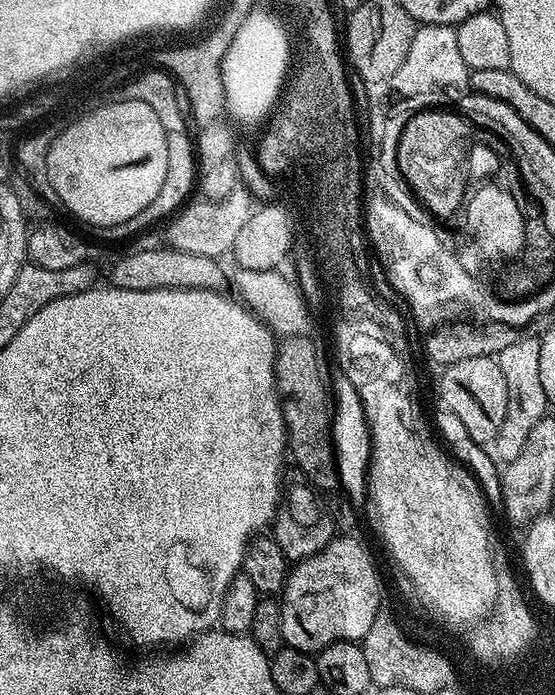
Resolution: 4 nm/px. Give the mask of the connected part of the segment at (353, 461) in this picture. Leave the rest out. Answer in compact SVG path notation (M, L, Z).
M338 362L332 363L330 370L330 394L334 399L332 404L332 443L334 463L339 472L341 491L346 495L347 503L353 509L361 509L367 501L367 475L370 454L372 452L371 425L365 420L360 395L350 380L346 377Z

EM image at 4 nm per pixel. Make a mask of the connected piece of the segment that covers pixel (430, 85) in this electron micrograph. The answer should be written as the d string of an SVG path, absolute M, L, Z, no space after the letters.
M420 24L410 42L410 54L406 62L398 66L392 75L390 88L397 97L412 100L415 96L424 96L427 92L436 92L439 88L464 88L470 84L470 69L462 60L458 50L457 29L450 24Z

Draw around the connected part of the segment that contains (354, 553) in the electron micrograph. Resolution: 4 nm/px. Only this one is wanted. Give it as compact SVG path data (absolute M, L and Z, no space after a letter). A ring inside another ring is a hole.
M337 535L322 551L289 571L278 600L287 647L315 654L339 640L363 641L382 604L376 564L356 539L355 535Z

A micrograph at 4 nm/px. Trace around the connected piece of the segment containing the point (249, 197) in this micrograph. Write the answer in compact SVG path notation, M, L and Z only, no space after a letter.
M244 186L232 189L229 196L222 200L210 200L200 198L197 204L185 203L167 221L168 240L167 247L177 248L179 252L186 254L198 254L199 256L210 256L213 258L224 258L229 255L234 246L234 238L242 231L246 218L254 211L254 197Z

